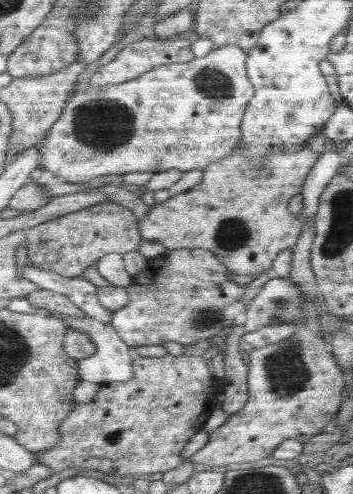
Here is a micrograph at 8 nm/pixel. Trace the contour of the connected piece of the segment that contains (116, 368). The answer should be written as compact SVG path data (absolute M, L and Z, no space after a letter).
M67 316L65 319L74 329L86 333L96 345L95 355L77 361L76 378L83 382L106 384L107 382L124 382L133 375L133 361L129 355L129 346L119 337L111 323L100 322L95 318L85 316Z

